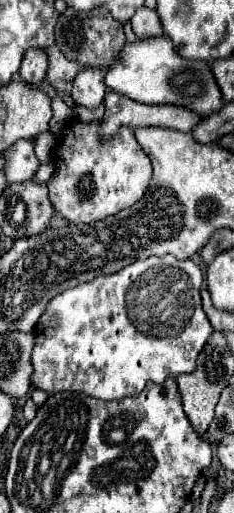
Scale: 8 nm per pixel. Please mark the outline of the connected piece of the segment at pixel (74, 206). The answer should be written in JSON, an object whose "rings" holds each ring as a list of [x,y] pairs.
{"rings":[[[73,122],[65,128],[55,156],[55,174],[49,180],[53,208],[71,224],[103,220],[133,206],[145,194],[151,178],[151,162],[141,150],[131,128],[121,130],[111,140],[99,140],[99,122]]]}

